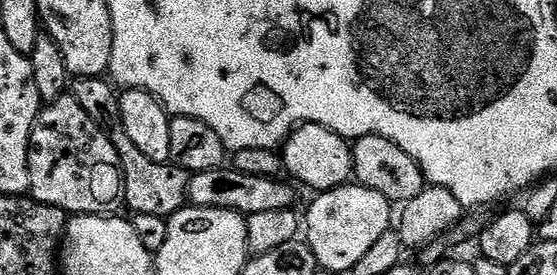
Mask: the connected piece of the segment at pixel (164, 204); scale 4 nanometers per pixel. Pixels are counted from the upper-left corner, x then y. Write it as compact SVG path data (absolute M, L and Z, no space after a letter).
M77 77L72 83L72 94L76 97L76 101L80 101L80 105L84 105L84 113L88 113L88 117L92 117L92 121L96 121L96 125L100 125L103 131L109 134L112 145L122 162L122 172L126 182L124 203L127 208L131 207L134 215L152 213L169 217L187 206L190 193L190 172L175 167L171 162L152 161L144 157L144 153L140 153L136 145L132 145L128 133L124 133L124 121L120 117L119 92L109 78Z

